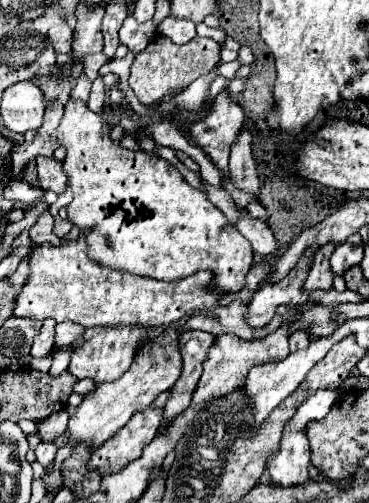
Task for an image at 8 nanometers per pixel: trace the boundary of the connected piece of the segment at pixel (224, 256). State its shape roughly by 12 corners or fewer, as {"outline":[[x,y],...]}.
{"outline":[[85,102],[57,126],[103,266],[241,290],[249,240]]}

